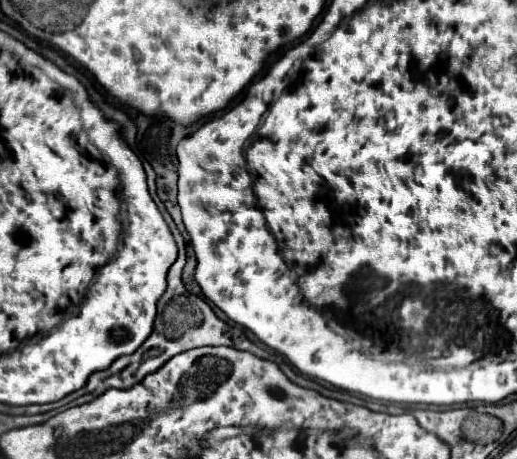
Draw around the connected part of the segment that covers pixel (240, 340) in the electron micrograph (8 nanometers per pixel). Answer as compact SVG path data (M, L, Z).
M178 244L178 258L168 270L168 288L166 288L166 292L164 292L164 296L160 298L160 304L158 304L158 324L160 324L158 332L154 328L150 338L132 356L126 356L126 366L124 366L124 362L120 358L108 370L94 372L88 378L86 386L84 386L82 400L84 398L92 400L92 398L100 396L102 392L106 392L110 388L132 388L146 374L156 372L160 366L164 365L164 362L168 362L176 354L192 350L192 348L200 348L200 346L230 346L230 348L250 350L252 354L258 354L258 346L252 344L246 338L246 334L244 334L244 330L240 326L230 326L230 324L222 322L202 298L192 296L192 294L186 292L186 288L182 286L182 268L184 268L184 264L186 264L186 252L184 252L184 246Z

